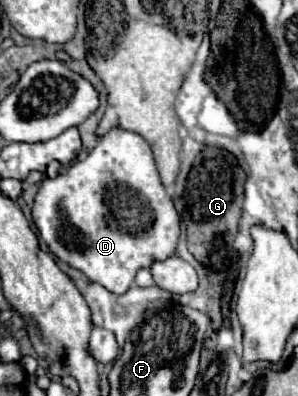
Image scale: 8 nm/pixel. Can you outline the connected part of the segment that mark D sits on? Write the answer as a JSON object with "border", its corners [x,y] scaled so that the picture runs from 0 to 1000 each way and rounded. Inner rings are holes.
{"border":[[[403,321],[369,326],[289,402],[242,412],[188,452],[141,457],[107,518],[107,553],[174,644],[376,740],[436,730],[463,679],[564,654],[604,593],[597,543],[537,462],[503,366],[463,336]],[[403,482],[470,503],[470,523],[497,533],[497,563],[470,583],[416,583],[376,553],[376,523],[389,523],[376,503]]]}

